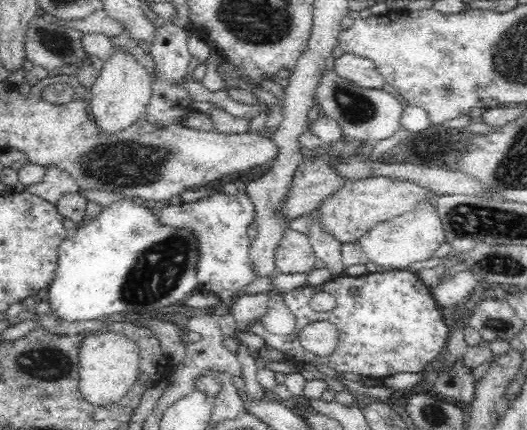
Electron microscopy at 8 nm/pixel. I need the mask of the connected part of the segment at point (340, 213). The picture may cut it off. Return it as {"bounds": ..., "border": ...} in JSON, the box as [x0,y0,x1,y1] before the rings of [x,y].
{"bounds":[317,176,436,243],"border":[[[373,176],[365,179],[346,179],[333,193],[321,201],[317,209],[317,218],[323,226],[323,230],[337,238],[341,243],[357,242],[371,227],[394,216],[403,215],[407,211],[413,211],[413,207],[419,199],[435,200],[436,195],[429,190],[417,186],[409,180]]]}

